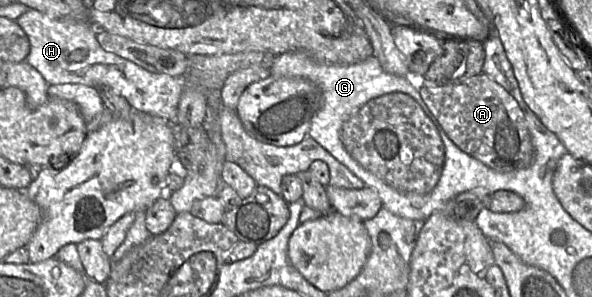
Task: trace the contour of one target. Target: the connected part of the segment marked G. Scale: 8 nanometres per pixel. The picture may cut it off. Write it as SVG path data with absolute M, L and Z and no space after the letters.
M301 51L287 52L277 55L269 67L271 76L281 78L300 77L313 82L322 92L322 105L312 118L308 136L328 151L335 159L346 166L355 176L365 183L365 187L377 190L376 183L383 180L364 169L355 161L344 148L340 139L342 125L349 120L369 100L394 92L401 92L411 96L421 106L425 114L440 126L437 119L423 102L418 82L412 76L396 76L386 73L377 57L368 57L362 62L351 65L325 64L313 59Z

